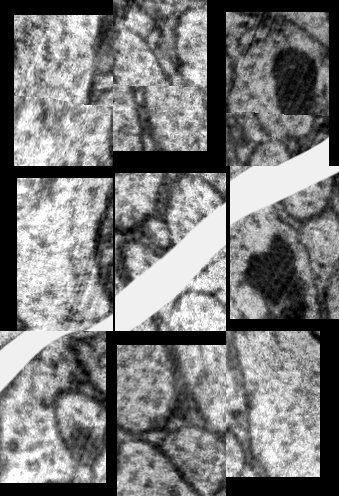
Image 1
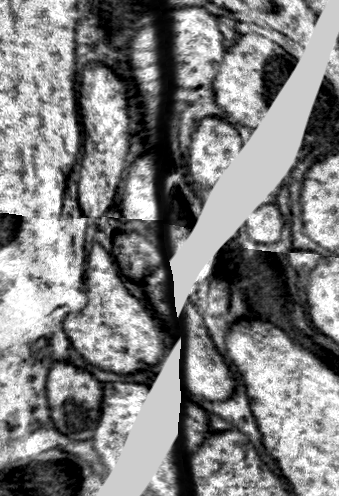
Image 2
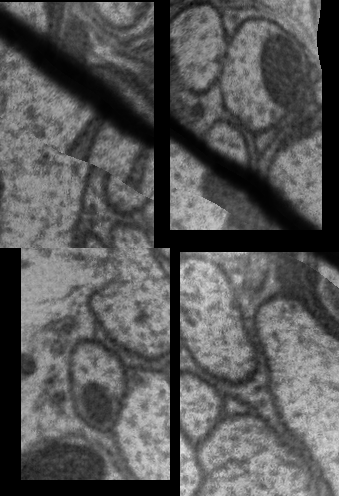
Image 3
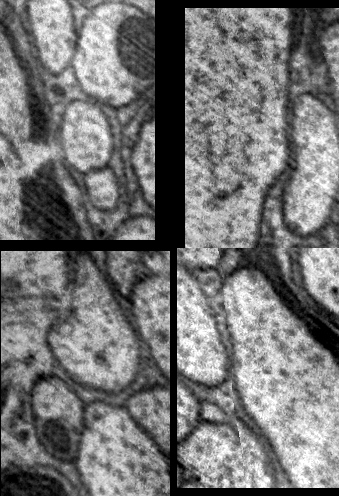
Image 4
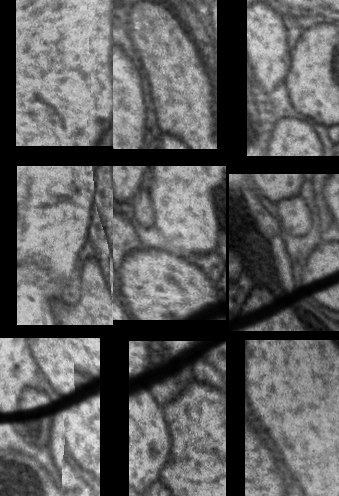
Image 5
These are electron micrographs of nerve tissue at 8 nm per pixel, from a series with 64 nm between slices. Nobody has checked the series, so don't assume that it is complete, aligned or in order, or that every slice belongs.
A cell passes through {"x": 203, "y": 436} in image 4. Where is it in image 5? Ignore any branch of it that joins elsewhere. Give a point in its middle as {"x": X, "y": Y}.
{"x": 216, "y": 477}

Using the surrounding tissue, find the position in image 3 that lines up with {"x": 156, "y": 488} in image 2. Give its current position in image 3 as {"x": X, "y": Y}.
{"x": 133, "y": 473}

